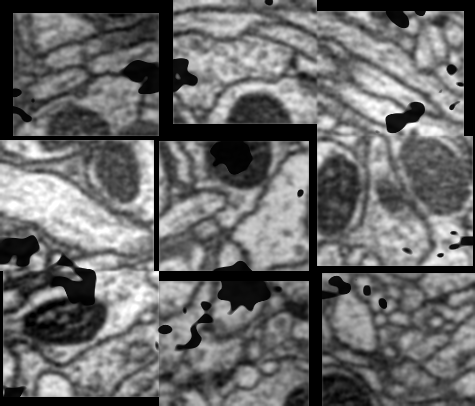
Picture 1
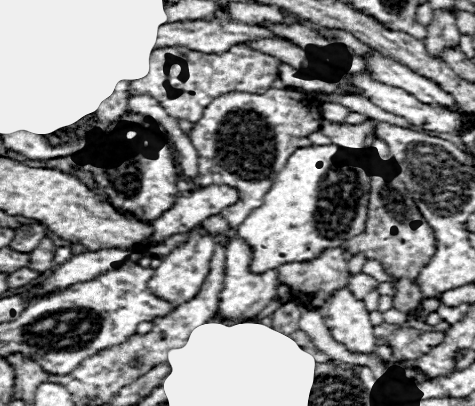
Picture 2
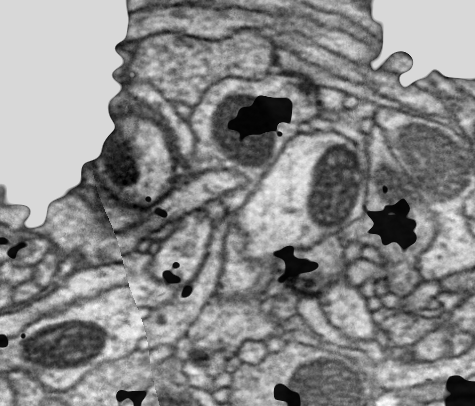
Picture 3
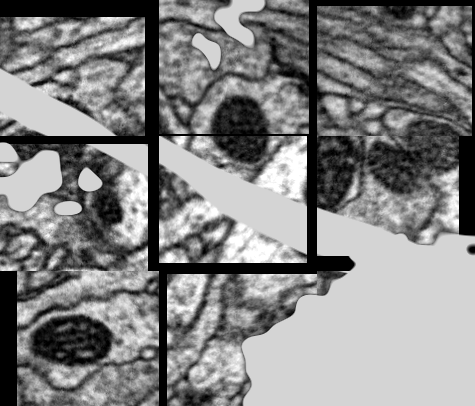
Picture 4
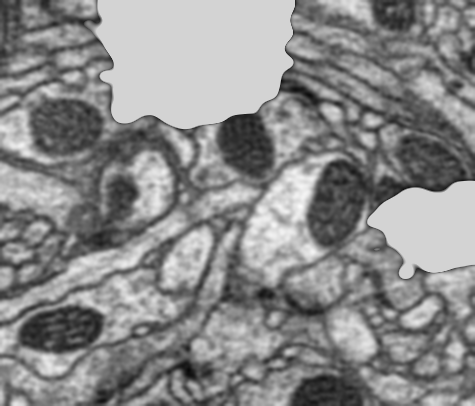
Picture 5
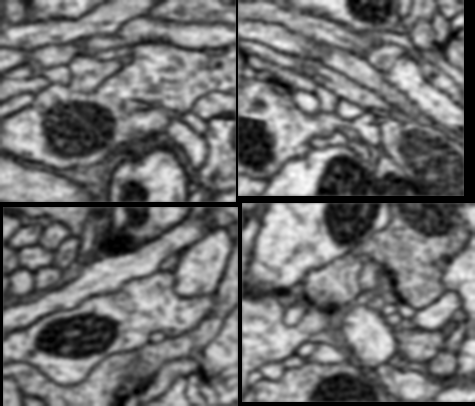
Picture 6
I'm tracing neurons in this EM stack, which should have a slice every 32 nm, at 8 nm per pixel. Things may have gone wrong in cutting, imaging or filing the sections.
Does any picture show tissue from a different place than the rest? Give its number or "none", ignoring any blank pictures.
none

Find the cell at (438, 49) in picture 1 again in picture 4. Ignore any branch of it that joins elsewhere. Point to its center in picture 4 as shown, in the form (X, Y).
(450, 11)

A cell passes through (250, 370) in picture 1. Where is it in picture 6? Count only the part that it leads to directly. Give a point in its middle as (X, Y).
(273, 372)

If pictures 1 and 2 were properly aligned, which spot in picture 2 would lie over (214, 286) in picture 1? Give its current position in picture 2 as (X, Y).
(222, 277)

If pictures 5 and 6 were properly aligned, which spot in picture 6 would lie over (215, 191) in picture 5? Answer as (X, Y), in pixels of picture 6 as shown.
(227, 192)

